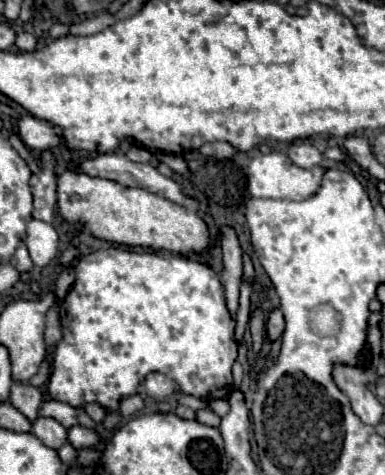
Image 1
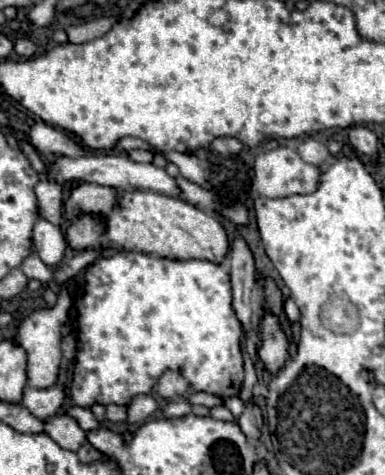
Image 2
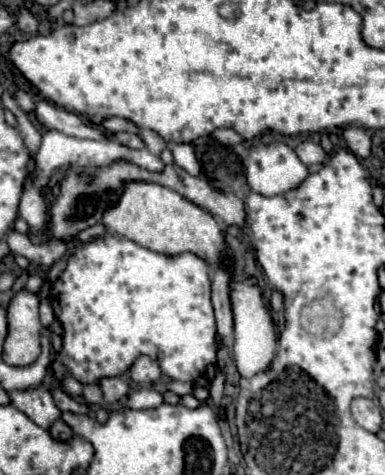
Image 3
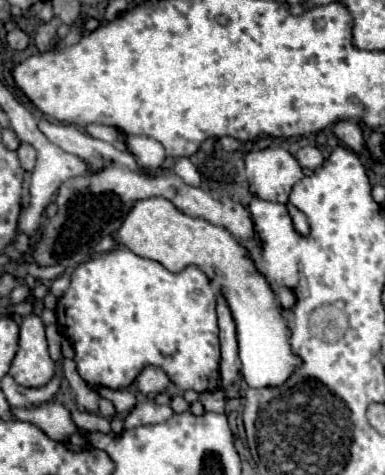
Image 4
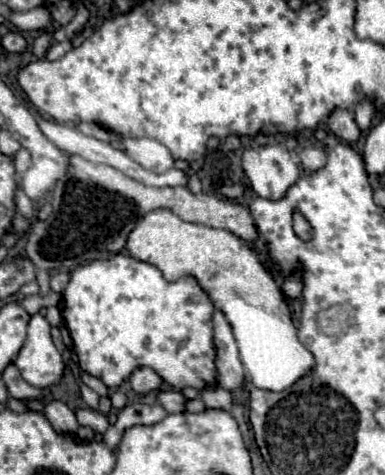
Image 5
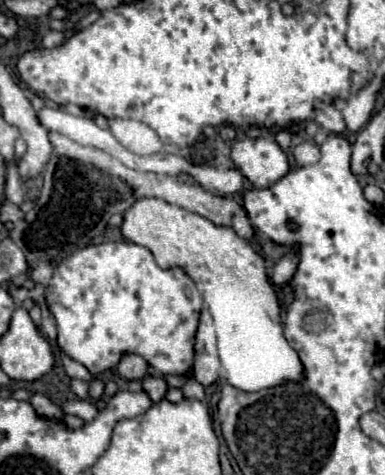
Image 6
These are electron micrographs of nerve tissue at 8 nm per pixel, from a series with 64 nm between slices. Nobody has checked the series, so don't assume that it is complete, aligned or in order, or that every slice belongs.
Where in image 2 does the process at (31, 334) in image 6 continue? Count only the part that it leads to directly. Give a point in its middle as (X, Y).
(39, 333)

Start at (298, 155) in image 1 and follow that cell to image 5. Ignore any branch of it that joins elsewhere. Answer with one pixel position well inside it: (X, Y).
(313, 159)

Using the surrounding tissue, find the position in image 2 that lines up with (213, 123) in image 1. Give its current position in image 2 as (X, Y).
(218, 122)

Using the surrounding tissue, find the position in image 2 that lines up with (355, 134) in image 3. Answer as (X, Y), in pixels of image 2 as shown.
(358, 130)

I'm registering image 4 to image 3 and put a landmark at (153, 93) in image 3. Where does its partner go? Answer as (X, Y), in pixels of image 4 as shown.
(149, 105)

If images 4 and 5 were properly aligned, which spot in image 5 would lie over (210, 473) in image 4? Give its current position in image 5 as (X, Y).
(218, 472)

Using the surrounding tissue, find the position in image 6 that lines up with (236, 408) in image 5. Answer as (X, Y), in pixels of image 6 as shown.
(209, 401)

